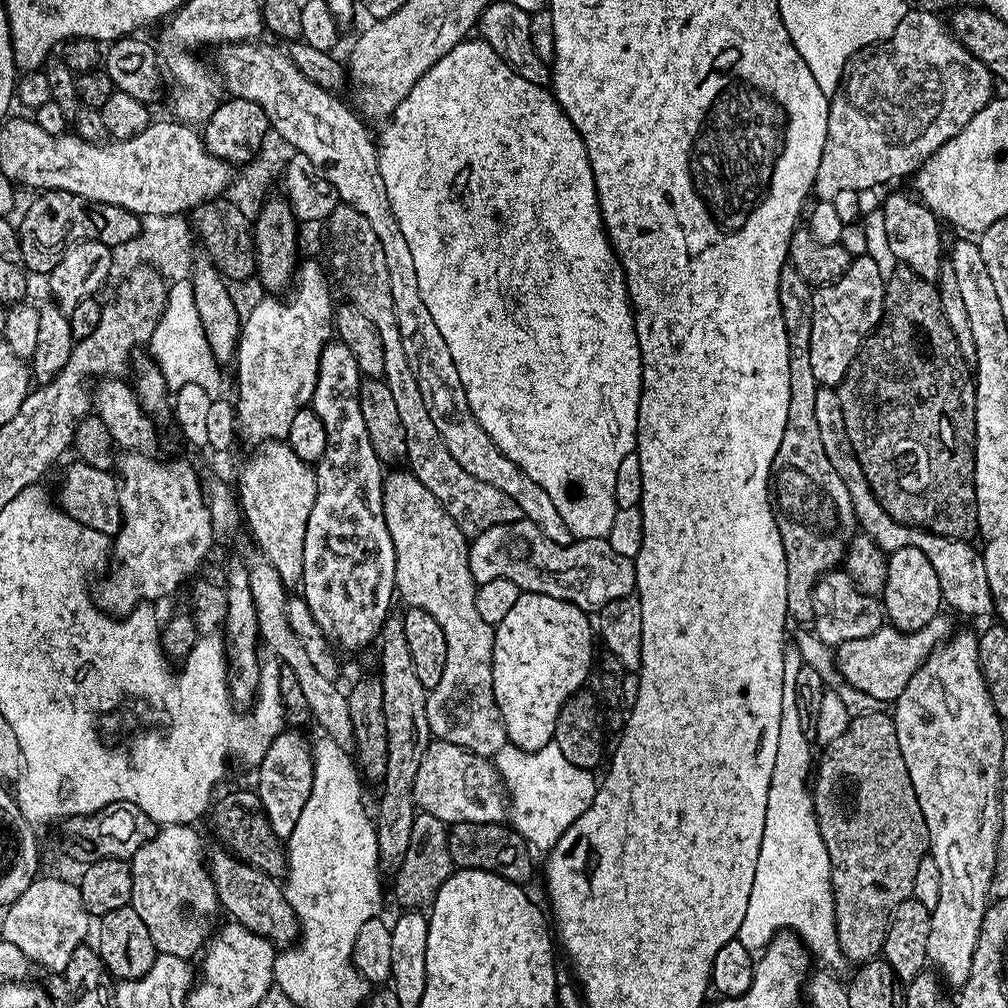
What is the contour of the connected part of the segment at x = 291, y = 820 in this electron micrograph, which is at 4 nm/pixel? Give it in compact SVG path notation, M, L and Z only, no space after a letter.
M285 730L279 732L266 750L262 762L258 765L260 772L256 776L254 791L259 796L266 818L280 842L286 842L290 834L294 834L294 826L298 826L298 818L302 814L302 806L306 806L306 798L310 798L314 786L314 766L312 765L313 749L296 732Z

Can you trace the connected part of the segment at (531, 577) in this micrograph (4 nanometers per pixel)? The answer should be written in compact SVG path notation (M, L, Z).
M521 519L518 522L510 522L502 526L490 526L482 534L478 534L469 543L468 557L470 558L470 570L477 585L490 582L494 578L506 577L510 582L519 586L521 592L537 592L546 594L550 598L568 600L582 611L592 614L606 607L623 596L630 596L636 590L636 562L618 554L614 546L606 538L586 538L585 540L573 539L566 546L558 546L558 542L550 542L546 534L534 522Z

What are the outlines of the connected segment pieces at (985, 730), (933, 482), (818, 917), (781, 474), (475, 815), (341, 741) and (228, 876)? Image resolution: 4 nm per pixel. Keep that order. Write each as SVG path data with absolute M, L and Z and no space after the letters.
M953 631L940 647L925 658L914 678L906 682L906 690L902 690L894 708L898 746L902 750L902 758L906 758L906 770L910 770L910 782L926 818L930 855L934 862L938 862L938 874L942 874L942 895L938 897L938 906L930 910L928 958L931 967L945 981L948 979L953 986L959 986L970 974L970 961L974 958L974 945L978 942L978 930L982 926L994 874L1000 830L1002 750L1006 741L1005 725L990 702L990 694L982 678L977 633Z
M897 263L895 267L896 269L894 269L893 272L889 271L886 276L886 283L884 286L884 315L881 316L880 323L868 333L868 337L866 337L863 344L860 345L860 349L854 358L854 362L850 362L850 370L846 370L846 378L842 378L842 382L836 388L838 402L842 402L842 418L846 421L846 434L850 434L850 446L854 446L854 454L862 466L862 474L866 474L866 482L870 486L870 490L874 490L878 502L884 507L886 514L890 514L890 518L894 518L903 524L908 524L912 528L922 528L925 532L933 532L934 534L945 536L951 540L971 541L978 532L976 526L976 523L978 522L978 510L976 509L976 382L974 379L974 372L970 367L969 361L965 360L962 350L958 350L958 342L954 338L954 330L948 324L946 314L942 310L939 287L937 287L933 281L924 280L918 274L914 274L914 270L910 270L902 263Z
M793 642L784 645L784 665L782 666L782 722L778 722L778 755L774 758L774 774L770 774L770 786L768 787L768 797L766 798L766 827L762 830L762 850L758 850L758 870L754 870L754 886L750 890L750 902L746 906L746 918L742 918L742 926L738 939L742 946L753 950L763 949L771 944L772 937L777 932L789 931L795 934L802 941L805 948L813 957L821 960L821 965L832 966L828 964L841 963L844 960L844 951L840 949L840 943L836 937L836 911L834 910L834 894L832 893L832 863L830 854L826 850L826 842L820 833L820 827L816 821L816 811L812 809L812 794L810 791L810 777L814 772L814 752L812 756L813 741L802 730L802 721L798 718L798 705L796 701L796 685L798 679L798 670L804 665L803 658L799 653L798 646Z
M785 266L780 272L778 278L778 302L782 310L782 322L786 326L786 338L788 339L788 353L790 354L790 410L786 414L786 430L782 434L782 442L778 446L778 454L772 463L772 479L770 481L771 491L774 493L774 511L776 514L776 525L782 534L782 546L786 550L786 570L788 571L788 614L793 621L808 622L813 619L812 611L812 591L816 588L816 583L820 581L821 576L826 572L831 572L843 561L846 555L846 549L857 531L858 525L856 515L854 514L854 506L850 502L850 494L846 490L846 485L842 483L842 478L838 478L838 474L832 472L830 466L830 458L826 458L826 450L822 450L822 438L818 435L818 421L814 415L814 401L820 385L814 378L814 370L810 370L810 326L812 325L812 293L813 285L806 282L806 278L802 278L802 274L798 274L798 270L794 270L790 266Z
M433 739L429 743L414 778L412 802L419 811L434 814L434 818L449 826L458 822L498 824L510 816L509 797L502 787L495 763L487 756L479 756L445 740Z
M260 558L257 561L256 565L251 565L248 568L248 581L250 582L252 597L256 603L263 647L265 649L268 647L277 656L273 657L281 665L294 670L298 683L302 685L302 691L306 693L308 712L310 716L313 716L320 723L320 728L324 731L321 733L327 739L333 740L335 744L341 746L351 745L353 743L352 722L350 720L347 695L342 691L342 688L340 692L339 683L336 680L322 678L322 674L318 674L318 669L315 668L314 662L310 662L310 654L306 654L306 646L302 646L298 634L294 634L294 630L290 626L290 618L286 614L290 592L282 582L282 578L278 578L278 570L274 570L274 566L268 560Z
M219 850L207 857L208 872L212 875L212 881L216 887L216 898L221 909L225 908L229 912L231 919L235 923L242 924L252 932L257 932L260 936L265 936L277 946L288 946L297 939L298 921L290 902L284 896L283 887L272 876L267 876L255 863L244 858L237 858L227 850Z

